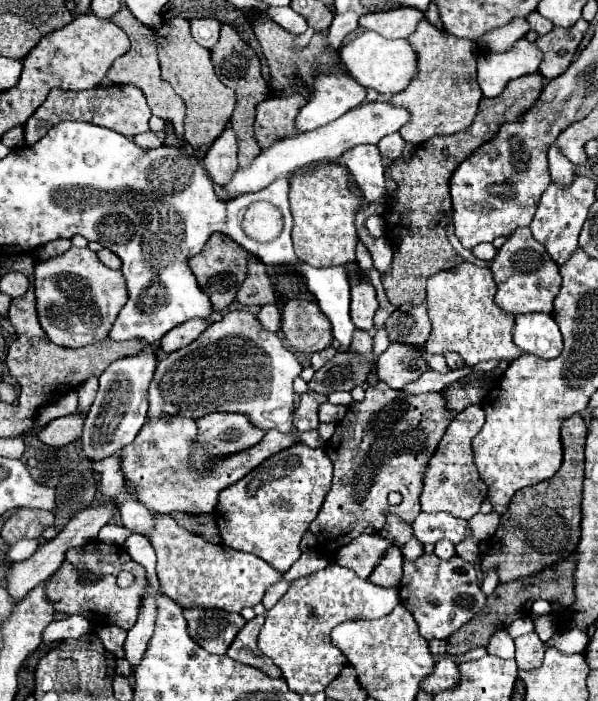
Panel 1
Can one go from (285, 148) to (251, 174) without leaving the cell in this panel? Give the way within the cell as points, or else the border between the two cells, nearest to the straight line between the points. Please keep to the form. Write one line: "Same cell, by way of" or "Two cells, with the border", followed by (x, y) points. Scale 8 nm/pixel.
Same cell, by way of (262, 166)

